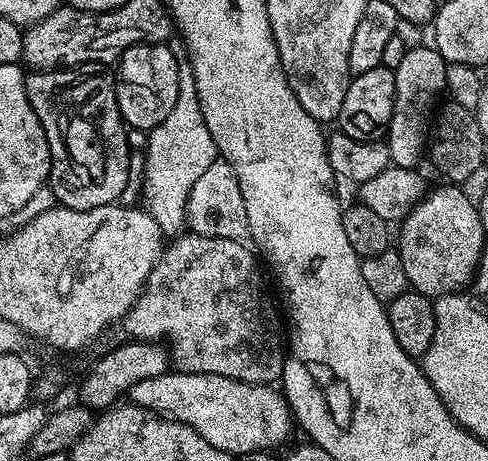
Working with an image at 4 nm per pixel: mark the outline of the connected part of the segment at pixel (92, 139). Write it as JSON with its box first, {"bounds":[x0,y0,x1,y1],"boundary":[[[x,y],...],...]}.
{"bounds":[26,70,130,210],"boundary":[[[34,70],[26,76],[26,93],[28,94],[28,102],[32,106],[32,110],[36,114],[36,118],[40,118],[42,129],[46,135],[46,141],[50,147],[50,175],[48,177],[48,185],[53,190],[57,203],[63,208],[75,208],[76,210],[92,210],[96,206],[104,206],[105,204],[113,204],[121,197],[124,186],[128,182],[128,158],[130,152],[126,147],[126,130],[127,125],[122,119],[118,103],[116,102],[116,94],[114,93],[114,80],[111,77],[101,76],[98,70]]]}

